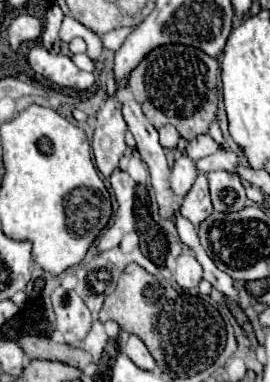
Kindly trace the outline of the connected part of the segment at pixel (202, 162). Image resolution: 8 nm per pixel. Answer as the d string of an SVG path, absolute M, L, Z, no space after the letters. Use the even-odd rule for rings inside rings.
M218 149L216 153L204 157L204 159L198 159L196 161L196 169L200 173L210 173L210 171L218 171L218 169L224 169L224 171L232 171L234 167L238 165L238 159L232 151L228 149Z

